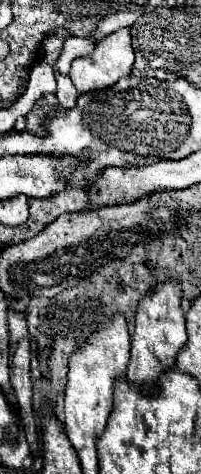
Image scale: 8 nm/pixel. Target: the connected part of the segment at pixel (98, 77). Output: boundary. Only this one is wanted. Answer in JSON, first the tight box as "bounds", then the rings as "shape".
{"bounds":[70,28,134,92],"shape":[[[122,28],[102,38],[94,52],[76,58],[70,68],[70,78],[78,92],[92,92],[116,84],[120,78],[130,76],[134,52],[130,46],[130,28]]]}

